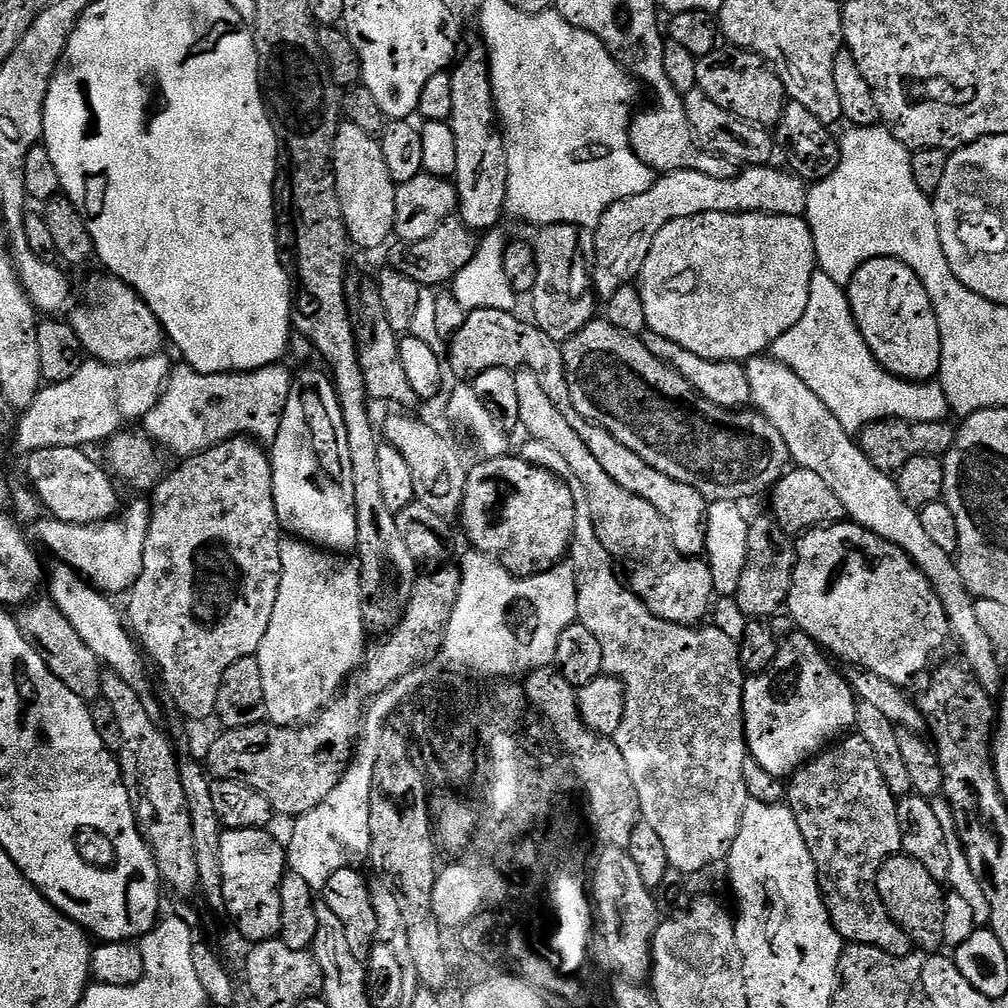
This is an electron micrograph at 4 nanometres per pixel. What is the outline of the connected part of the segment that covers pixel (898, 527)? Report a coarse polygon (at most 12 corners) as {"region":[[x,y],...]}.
{"region":[[771,354],[746,367],[755,411],[847,519],[898,546],[946,610],[963,663],[999,697],[1005,665],[953,553],[826,402]]}

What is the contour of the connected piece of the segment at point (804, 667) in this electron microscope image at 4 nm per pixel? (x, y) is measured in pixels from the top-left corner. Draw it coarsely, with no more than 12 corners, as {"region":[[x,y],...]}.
{"region":[[792,630],[745,679],[744,737],[791,777],[855,725],[856,694]]}

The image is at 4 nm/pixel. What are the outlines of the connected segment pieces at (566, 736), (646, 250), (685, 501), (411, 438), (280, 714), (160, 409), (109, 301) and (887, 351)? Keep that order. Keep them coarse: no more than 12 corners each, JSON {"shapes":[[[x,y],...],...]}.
{"shapes":[[[535,668],[531,696],[556,719],[592,828],[627,849],[638,790],[615,739],[580,717],[577,688]],[[783,167],[731,178],[670,172],[614,202],[594,230],[597,297],[627,288],[678,218],[804,216],[809,185]],[[474,310],[450,339],[455,379],[540,377],[598,466],[705,555],[709,501],[574,410],[564,349],[515,311]],[[396,410],[382,436],[415,500],[455,521],[469,465],[448,436]],[[280,541],[256,652],[267,719],[320,715],[364,662],[360,569]],[[177,367],[144,413],[161,449],[271,442],[293,373]],[[111,274],[71,309],[93,360],[129,364],[166,344],[154,310]],[[866,262],[846,286],[872,356],[913,382],[940,375],[930,294],[910,266]]]}

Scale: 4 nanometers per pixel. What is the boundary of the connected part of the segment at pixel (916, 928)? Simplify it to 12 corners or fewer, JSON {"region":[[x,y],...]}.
{"region":[[903,854],[878,870],[890,918],[928,954],[945,947],[946,892]]}

